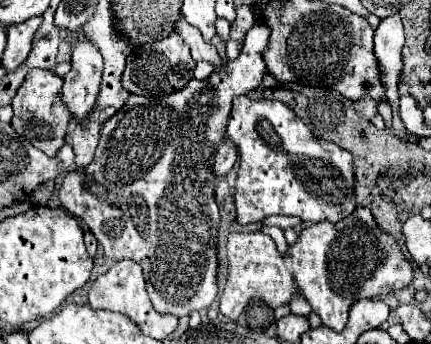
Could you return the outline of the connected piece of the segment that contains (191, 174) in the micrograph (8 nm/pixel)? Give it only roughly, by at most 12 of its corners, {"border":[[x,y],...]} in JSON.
{"border":[[271,29],[167,97],[131,95],[59,201],[157,313],[217,297],[213,157]]}

